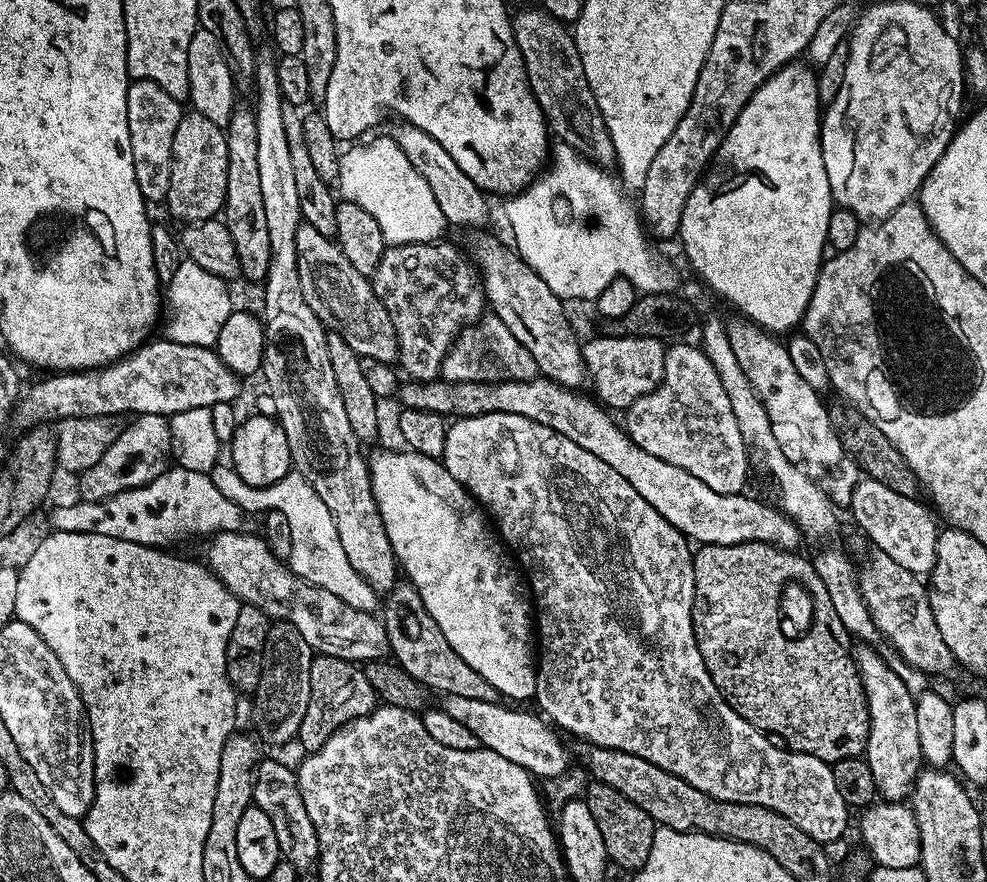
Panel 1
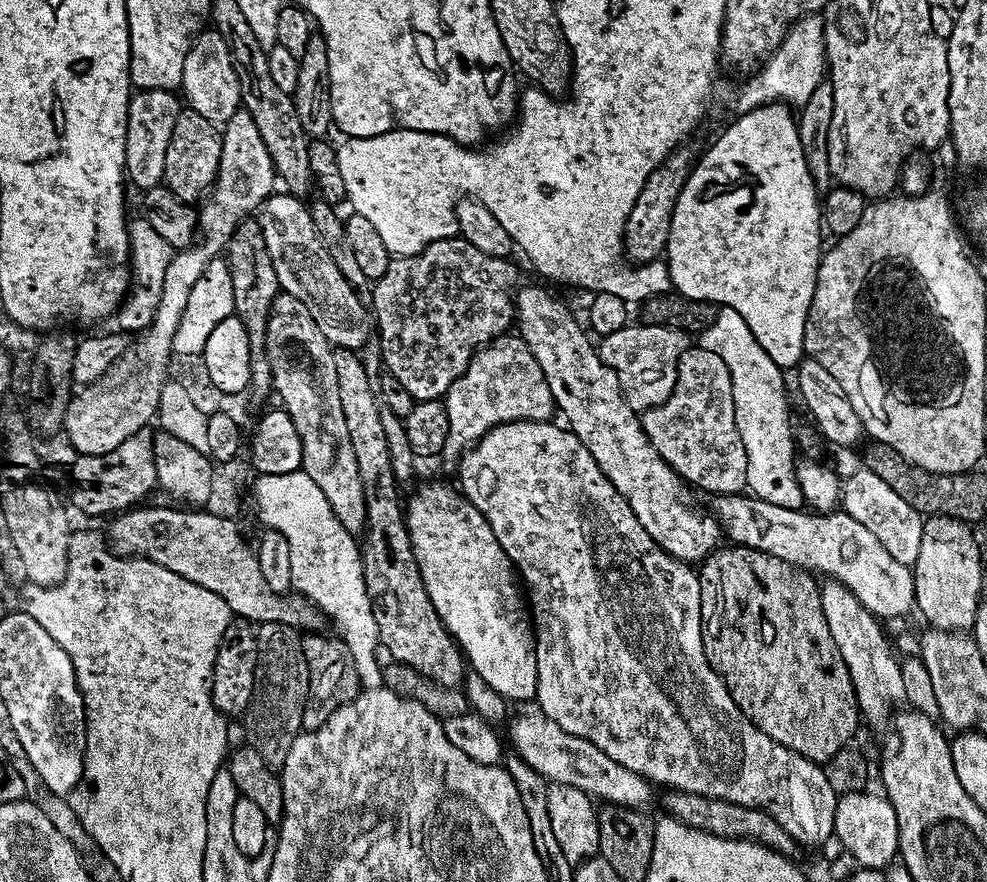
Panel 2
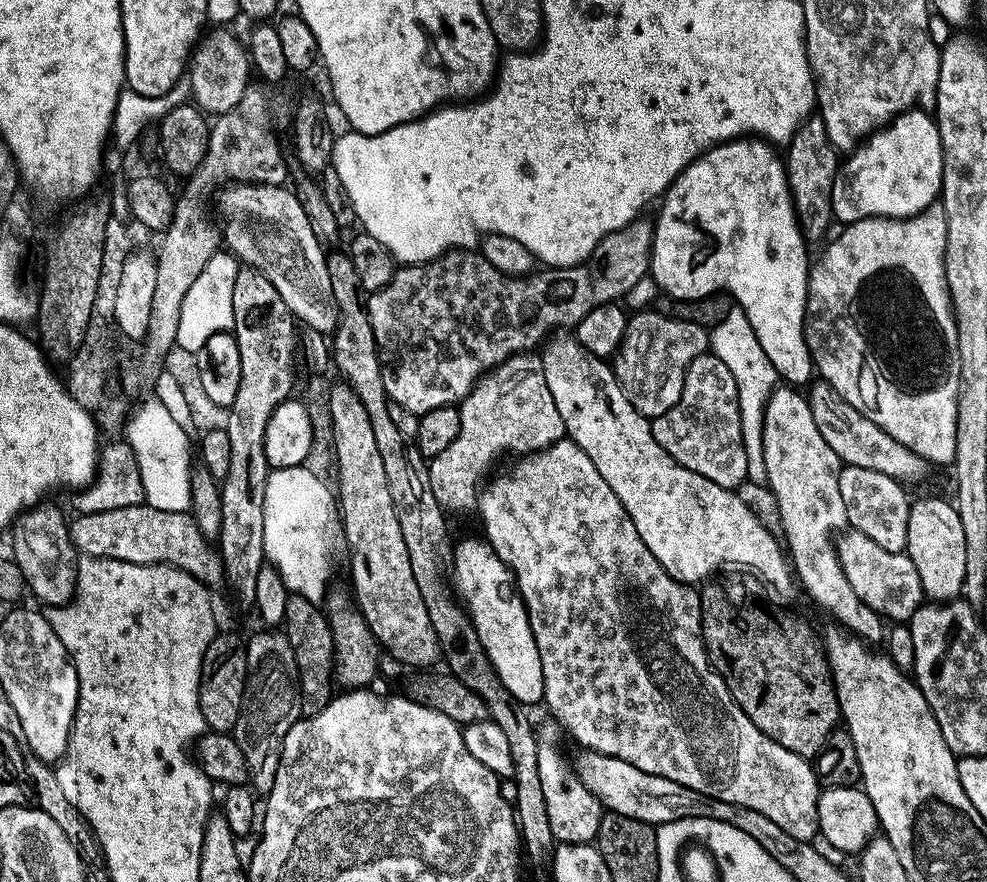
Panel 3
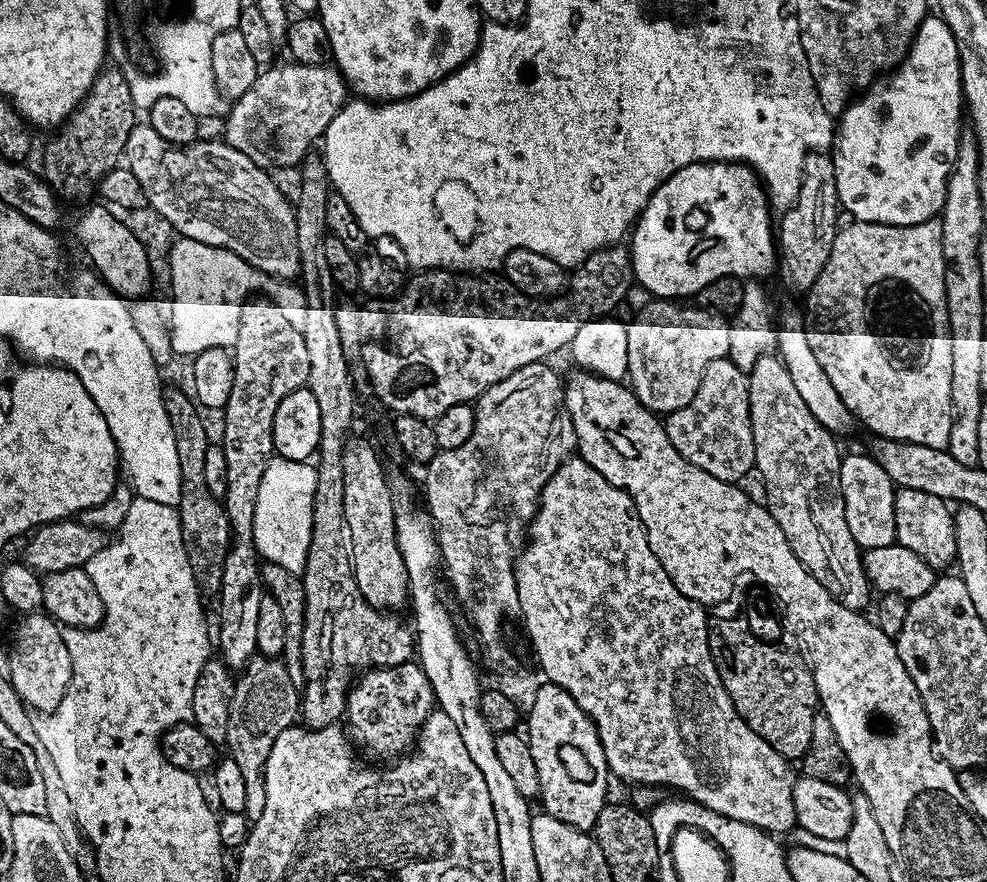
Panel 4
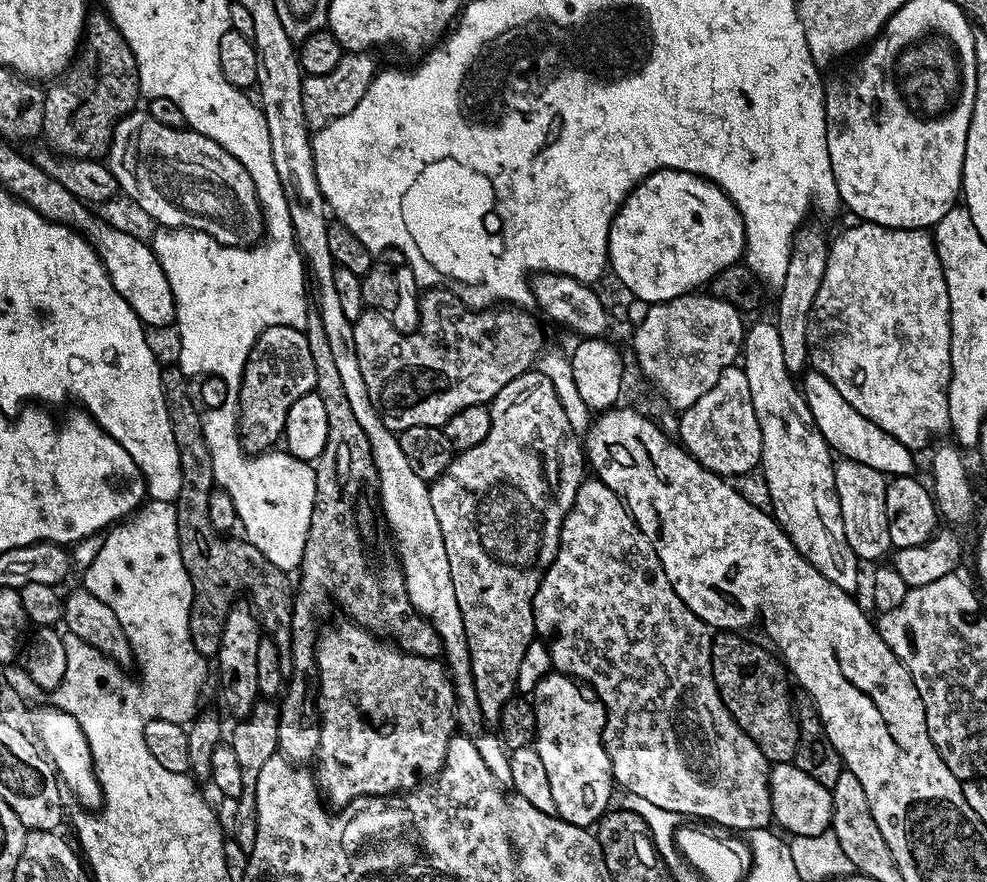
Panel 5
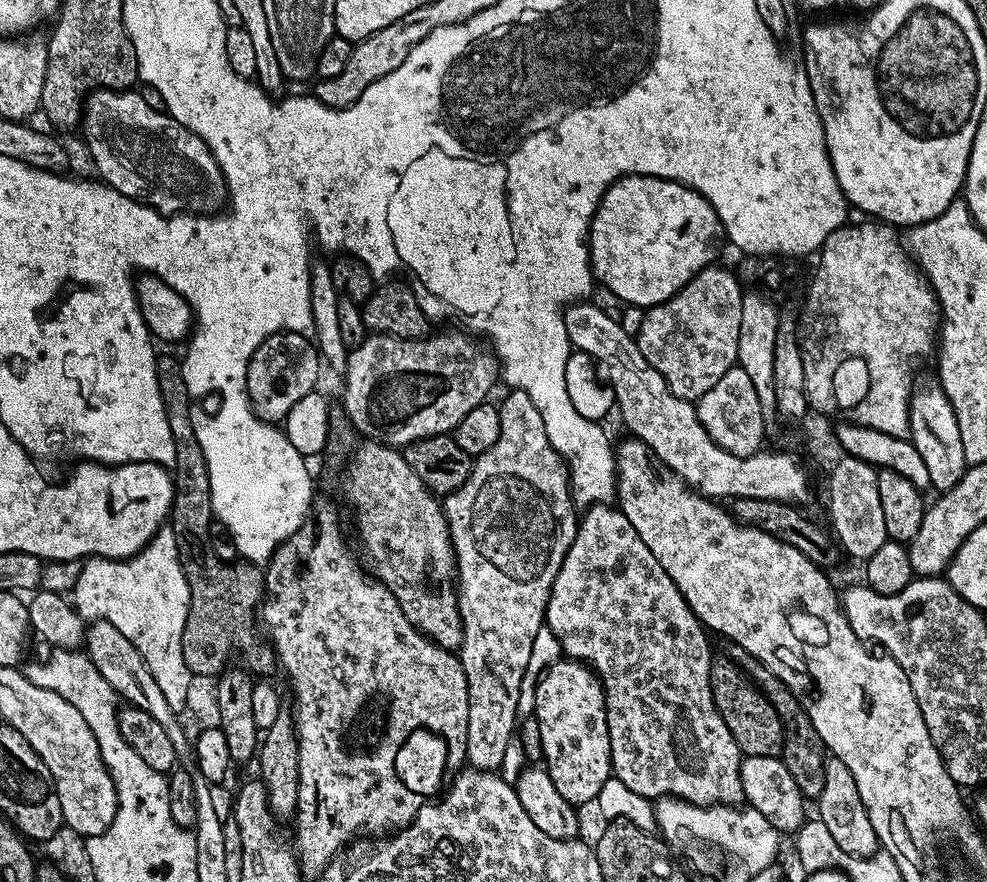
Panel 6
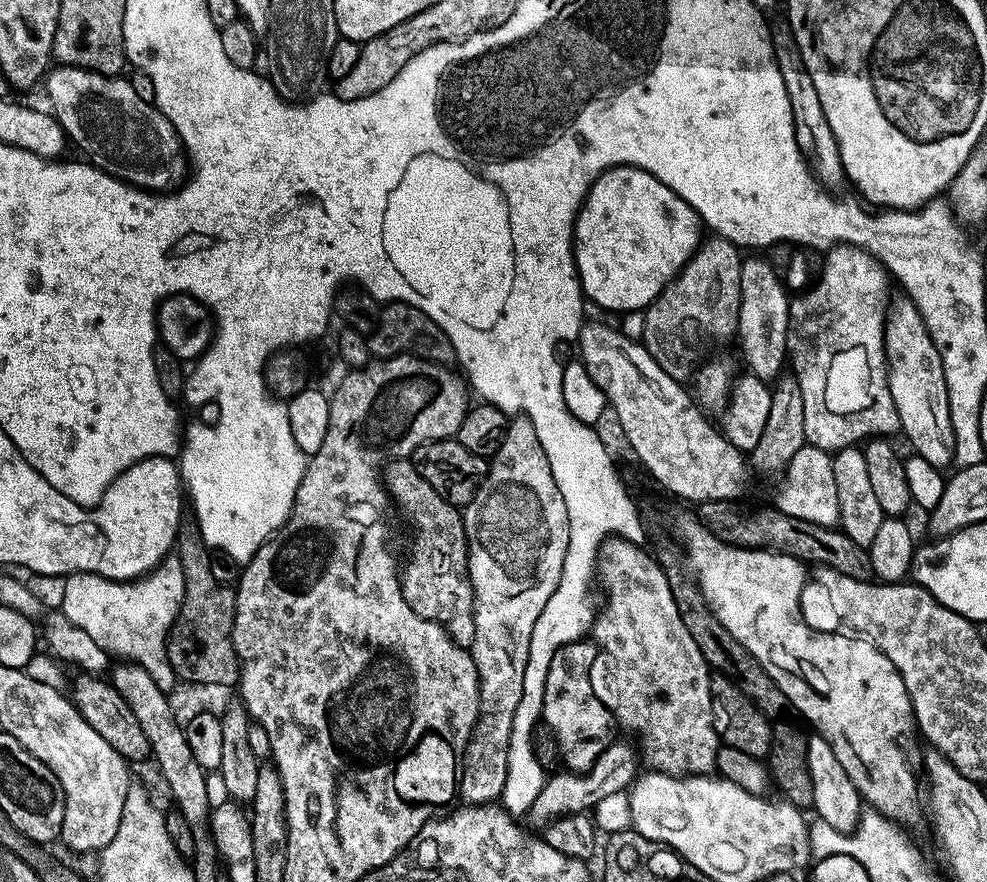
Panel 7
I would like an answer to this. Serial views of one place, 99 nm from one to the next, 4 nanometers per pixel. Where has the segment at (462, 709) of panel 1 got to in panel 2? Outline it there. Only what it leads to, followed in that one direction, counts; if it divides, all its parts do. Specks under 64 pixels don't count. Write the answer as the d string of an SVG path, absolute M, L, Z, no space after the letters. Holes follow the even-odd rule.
M533 710L529 716L518 717L509 726L508 736L512 739L511 751L521 756L534 770L538 770L538 774L542 774L545 780L553 784L574 786L600 802L641 810L649 807L647 804L652 800L654 788L645 776L634 770L626 770L626 766L614 762L610 754L602 754L594 742L562 730L558 722L539 711Z

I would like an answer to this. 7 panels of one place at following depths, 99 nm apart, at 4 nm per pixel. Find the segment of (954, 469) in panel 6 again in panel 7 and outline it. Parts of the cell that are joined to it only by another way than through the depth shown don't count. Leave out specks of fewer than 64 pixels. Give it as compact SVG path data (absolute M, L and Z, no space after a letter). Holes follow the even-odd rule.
M907 298L893 299L884 321L884 358L888 362L888 385L890 398L894 398L894 410L898 410L900 432L908 439L911 451L915 455L926 458L930 466L944 470L947 464L954 461L954 426L950 422L950 398L946 390L946 374L942 370L942 358L938 354L938 346L930 338L926 330L926 322L922 322L922 314Z

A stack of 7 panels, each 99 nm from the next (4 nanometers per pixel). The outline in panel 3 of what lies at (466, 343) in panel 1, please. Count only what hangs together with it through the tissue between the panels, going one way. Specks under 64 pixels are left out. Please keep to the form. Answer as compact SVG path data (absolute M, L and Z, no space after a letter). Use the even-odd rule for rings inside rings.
M536 354L512 356L509 360L497 364L491 372L485 372L467 396L460 401L458 407L460 409L458 438L454 438L454 442L450 442L450 446L446 446L442 454L428 460L430 490L434 490L434 498L438 498L441 508L448 514L470 510L472 512L477 507L478 489L485 483L484 475L487 474L488 467L495 462L496 456L502 455L503 452L527 454L542 451L565 439L566 436L562 414L558 414L558 406L554 406L550 386L546 386L544 367L540 356Z

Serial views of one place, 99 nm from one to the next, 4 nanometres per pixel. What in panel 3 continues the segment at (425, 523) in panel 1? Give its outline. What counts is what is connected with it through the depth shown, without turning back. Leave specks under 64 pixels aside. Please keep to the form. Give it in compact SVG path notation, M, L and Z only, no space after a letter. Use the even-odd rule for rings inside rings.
M479 539L464 540L457 548L455 545L450 560L451 587L472 619L474 630L478 630L482 650L486 650L498 678L502 678L502 686L506 686L506 690L510 690L510 694L514 694L514 698L521 704L539 705L544 699L542 658L538 658L538 646L530 630L524 599L502 558L498 558L487 539Z

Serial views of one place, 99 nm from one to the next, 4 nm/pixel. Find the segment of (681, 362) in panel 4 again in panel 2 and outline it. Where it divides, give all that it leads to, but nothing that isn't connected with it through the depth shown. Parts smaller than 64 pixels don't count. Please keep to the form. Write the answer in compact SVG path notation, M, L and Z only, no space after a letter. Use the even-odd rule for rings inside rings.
M630 322L622 330L614 330L614 334L603 337L599 341L598 351L602 363L616 375L624 401L637 414L643 414L647 408L658 406L670 398L678 378L678 362L689 346L687 332L657 324Z

